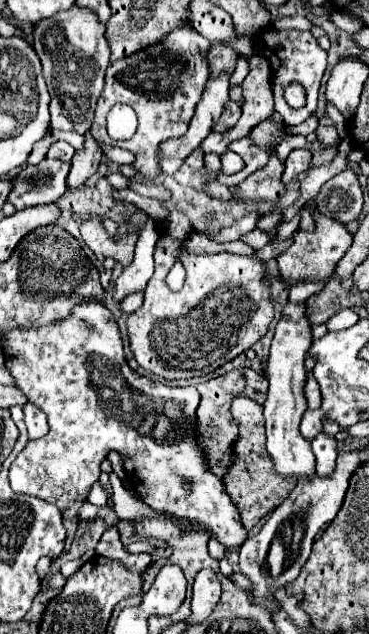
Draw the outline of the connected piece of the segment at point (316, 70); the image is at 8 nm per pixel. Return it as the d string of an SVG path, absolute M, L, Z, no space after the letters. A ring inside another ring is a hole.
M276 27L262 29L256 35L256 47L258 47L260 57L264 57L270 63L270 87L272 87L272 95L274 95L274 111L278 111L282 115L286 125L304 123L316 111L320 79L322 79L322 75L326 71L326 51L318 47L316 39L312 37L310 31L276 29ZM290 81L300 81L304 85L304 89L308 91L308 105L304 105L302 109L288 109L288 105L284 105L282 89Z

